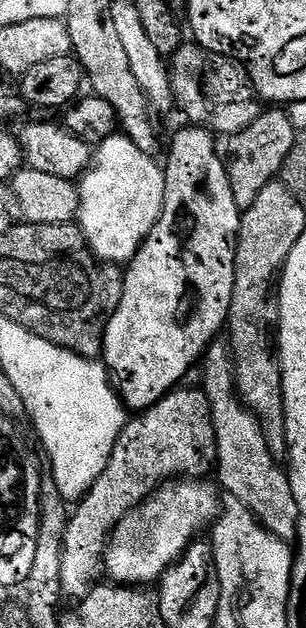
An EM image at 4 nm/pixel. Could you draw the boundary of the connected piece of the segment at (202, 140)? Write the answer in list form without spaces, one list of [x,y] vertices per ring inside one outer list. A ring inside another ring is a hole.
[[[185,125],[185,128],[174,137],[173,144],[169,147],[169,160],[164,160],[163,170],[165,172],[165,200],[163,201],[161,216],[157,224],[151,229],[149,236],[141,242],[141,248],[135,253],[135,257],[129,260],[124,268],[125,284],[123,285],[123,297],[119,301],[115,313],[107,321],[100,354],[100,358],[105,364],[105,369],[111,376],[111,382],[115,390],[121,396],[121,402],[133,413],[146,411],[151,405],[158,403],[164,395],[168,395],[170,391],[174,390],[182,382],[180,379],[196,363],[198,366],[202,362],[205,352],[214,346],[216,339],[213,338],[220,331],[222,334],[223,328],[228,324],[231,297],[233,296],[233,286],[235,285],[237,234],[241,228],[241,216],[243,213],[235,205],[235,197],[231,197],[231,185],[227,181],[225,161],[222,152],[219,150],[218,140],[213,132],[206,131],[205,128],[196,125]]]

